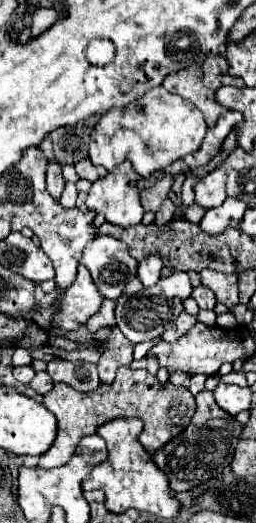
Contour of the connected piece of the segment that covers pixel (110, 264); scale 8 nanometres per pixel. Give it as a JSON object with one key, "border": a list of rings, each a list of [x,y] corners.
{"border":[[[100,235],[90,241],[80,259],[94,277],[94,285],[106,299],[118,299],[126,283],[136,275],[138,261],[130,257],[126,245],[114,237]]]}

